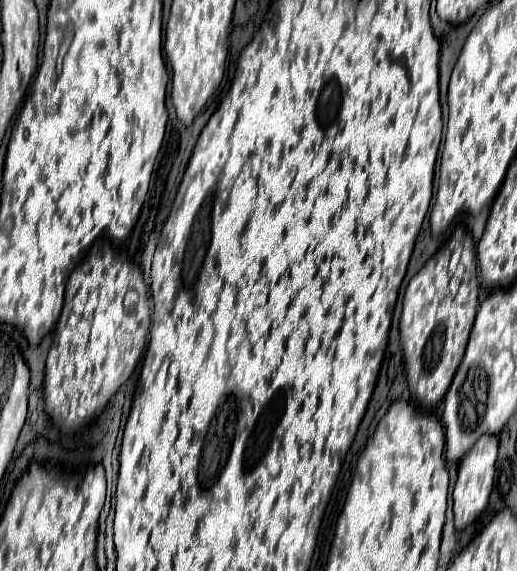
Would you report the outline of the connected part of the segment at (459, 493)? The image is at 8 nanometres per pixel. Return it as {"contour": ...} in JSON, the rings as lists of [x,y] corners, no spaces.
{"contour":[[[482,436],[476,446],[462,458],[460,470],[458,470],[458,482],[454,488],[454,518],[456,518],[456,530],[464,530],[470,526],[488,506],[488,498],[494,486],[494,474],[496,474],[496,456],[498,456],[498,436]]]}

